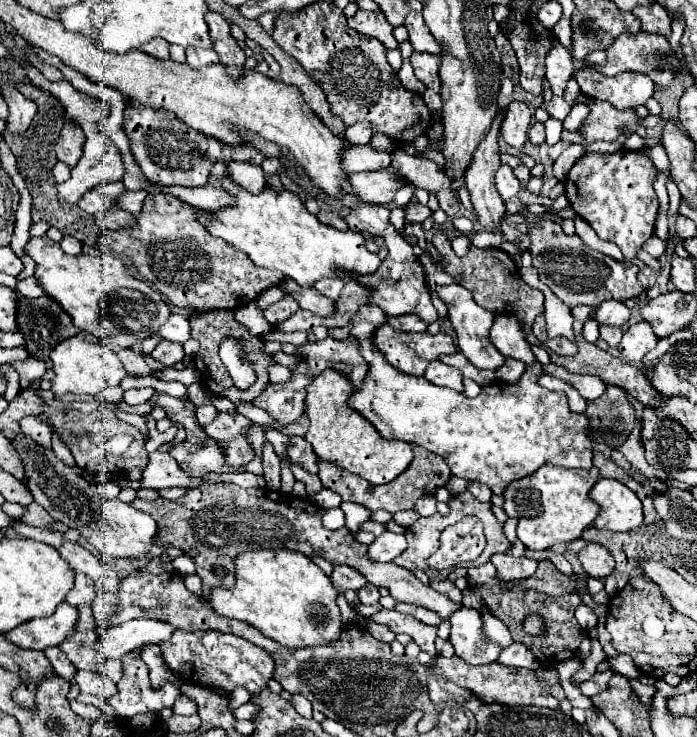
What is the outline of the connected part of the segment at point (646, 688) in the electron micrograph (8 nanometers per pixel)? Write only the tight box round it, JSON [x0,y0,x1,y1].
[629,679,655,704]

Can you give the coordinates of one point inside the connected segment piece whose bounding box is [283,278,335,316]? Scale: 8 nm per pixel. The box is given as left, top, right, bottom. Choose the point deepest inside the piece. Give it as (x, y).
(309, 299)

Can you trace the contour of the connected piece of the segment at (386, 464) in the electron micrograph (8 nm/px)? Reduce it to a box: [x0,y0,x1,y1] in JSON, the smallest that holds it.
[305,368,415,484]

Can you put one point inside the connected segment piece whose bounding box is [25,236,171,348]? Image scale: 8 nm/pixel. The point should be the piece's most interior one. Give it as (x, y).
(104, 298)

